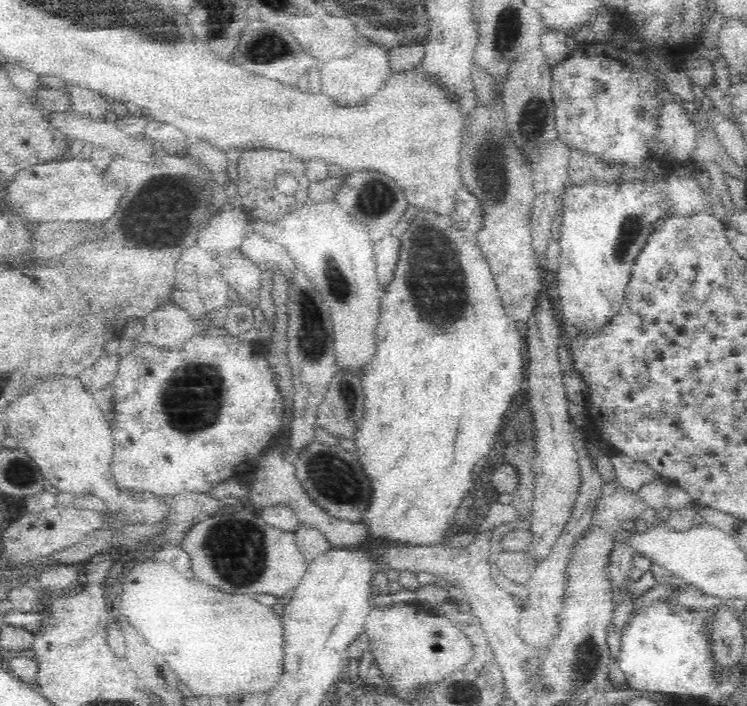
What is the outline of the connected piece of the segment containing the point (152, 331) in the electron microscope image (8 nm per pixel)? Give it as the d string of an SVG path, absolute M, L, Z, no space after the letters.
M172 302L151 310L143 321L140 340L159 349L174 350L199 333L192 317Z

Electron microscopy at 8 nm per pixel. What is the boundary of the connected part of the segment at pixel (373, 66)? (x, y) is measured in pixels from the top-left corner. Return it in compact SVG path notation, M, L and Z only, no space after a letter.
M366 42L366 44L358 46L358 50L354 54L346 56L346 58L336 58L336 60L330 60L330 62L322 64L320 66L320 76L322 76L322 90L328 96L340 100L340 104L356 106L364 98L374 96L376 92L380 92L384 88L384 84L388 82L388 78L392 76L390 54L388 54L388 50L384 50L378 44Z

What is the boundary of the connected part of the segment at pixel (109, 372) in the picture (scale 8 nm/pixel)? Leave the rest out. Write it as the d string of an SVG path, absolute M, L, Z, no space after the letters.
M120 351L119 354L102 356L94 366L84 369L77 378L92 394L110 387L118 372L122 354L123 351Z

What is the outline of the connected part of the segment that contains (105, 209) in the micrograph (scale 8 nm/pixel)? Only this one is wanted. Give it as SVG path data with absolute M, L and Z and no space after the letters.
M76 151L65 158L19 170L13 178L12 186L8 186L6 198L18 200L18 204L26 204L34 220L68 220L68 222L70 220L80 220L80 222L100 220L100 222L106 222L116 214L128 190L124 182L106 184L106 172L94 166L92 160L84 159Z

